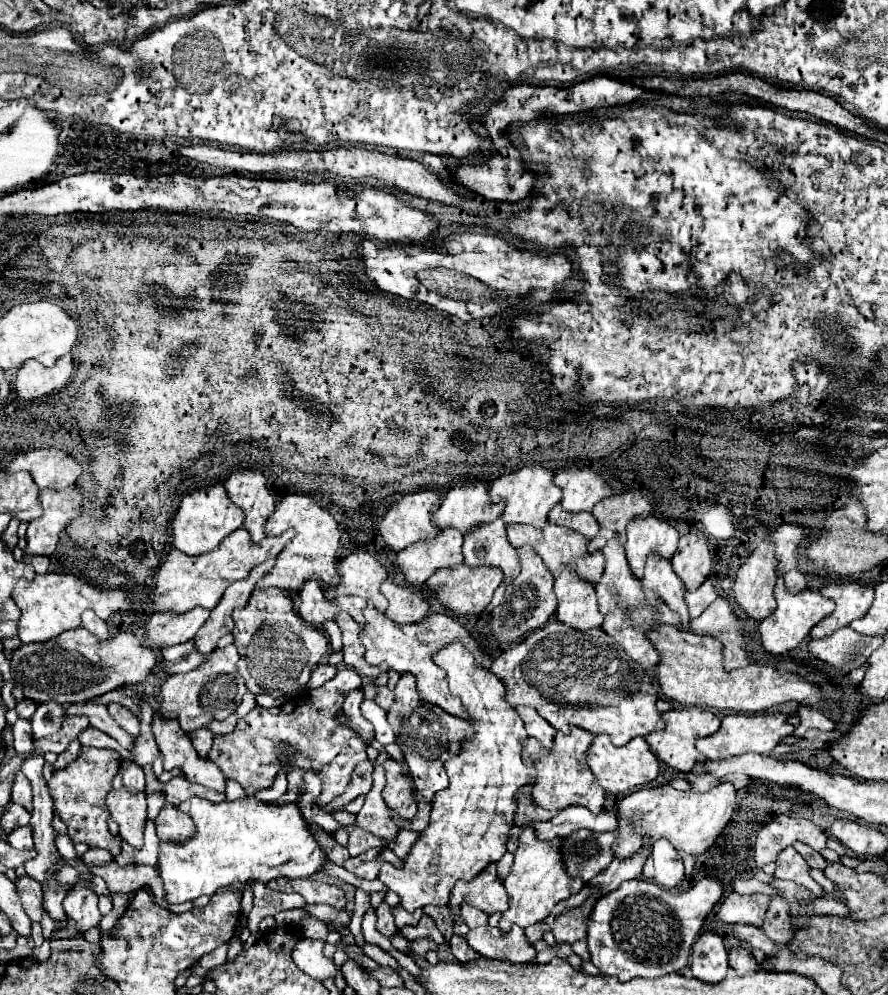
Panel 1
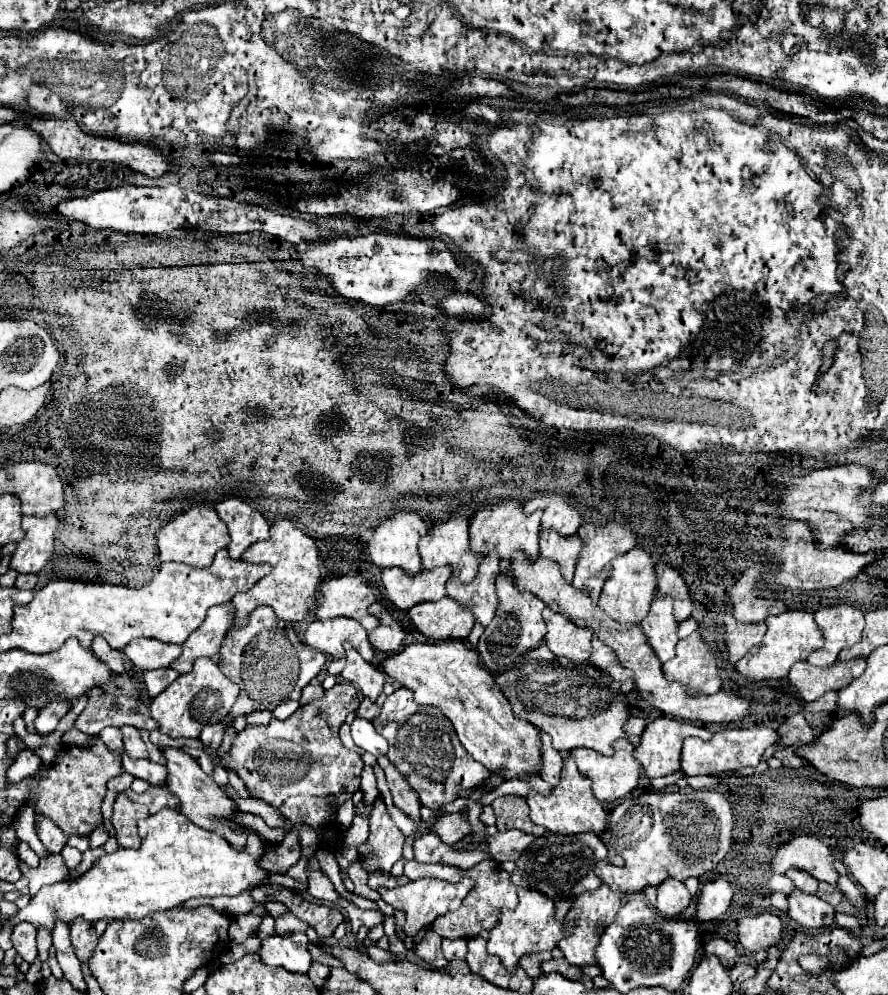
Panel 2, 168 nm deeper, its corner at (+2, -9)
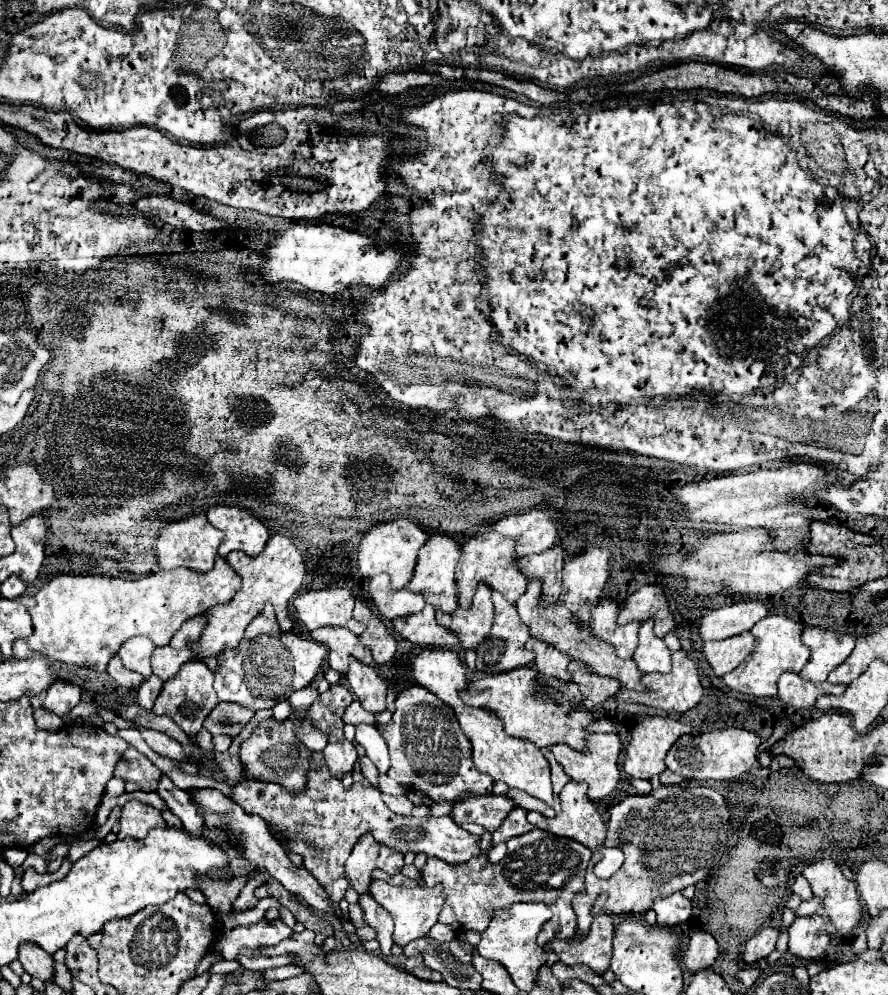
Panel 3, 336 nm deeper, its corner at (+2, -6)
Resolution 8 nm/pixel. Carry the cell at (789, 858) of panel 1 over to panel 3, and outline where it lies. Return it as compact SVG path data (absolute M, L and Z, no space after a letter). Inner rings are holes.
M798 916L788 926L788 950L802 960L818 960L824 956L830 934L828 920L824 916Z

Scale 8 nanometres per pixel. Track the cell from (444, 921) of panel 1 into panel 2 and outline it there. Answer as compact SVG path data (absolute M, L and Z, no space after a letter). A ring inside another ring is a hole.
M428 929L426 937L414 947L414 953L416 953L420 959L424 959L432 969L446 969L448 961L446 961L444 955L442 955L440 943L442 943L442 939Z

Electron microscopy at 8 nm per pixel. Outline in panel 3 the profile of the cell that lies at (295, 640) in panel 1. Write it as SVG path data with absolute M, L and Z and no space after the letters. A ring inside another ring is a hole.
M266 604L264 612L248 624L242 642L236 648L224 648L224 652L218 654L214 690L222 702L238 702L254 710L274 708L278 702L288 700L292 692L308 686L326 656L328 648L324 648L324 644L294 632L282 632L274 608Z

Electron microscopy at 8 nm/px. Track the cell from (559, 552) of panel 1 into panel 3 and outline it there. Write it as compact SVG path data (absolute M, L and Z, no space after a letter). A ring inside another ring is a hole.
M532 580L528 584L526 592L518 598L516 606L518 606L520 618L528 624L532 636L542 638L544 642L548 642L548 644L552 644L556 648L562 648L562 652L568 652L568 656L572 656L576 660L588 662L594 672L600 672L602 676L612 676L612 678L620 680L620 684L624 688L644 692L644 684L640 682L642 672L638 670L638 666L636 666L636 662L632 658L630 660L618 658L616 648L612 644L608 644L606 640L600 640L594 634L590 634L588 638L582 638L584 630L580 628L580 624L576 624L576 616L570 610L566 610L564 604L556 602L556 604L550 604L550 606L542 606L542 580Z

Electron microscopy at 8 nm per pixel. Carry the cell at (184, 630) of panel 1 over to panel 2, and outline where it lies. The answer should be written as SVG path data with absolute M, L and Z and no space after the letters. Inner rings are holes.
M134 639L124 647L124 653L138 669L152 671L168 667L180 655L180 645L160 643L156 639Z

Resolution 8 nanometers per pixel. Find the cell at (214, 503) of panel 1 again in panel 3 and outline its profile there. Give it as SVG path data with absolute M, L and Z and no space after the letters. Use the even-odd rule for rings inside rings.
M194 514L178 522L166 524L156 540L156 556L162 570L172 570L176 566L186 566L198 572L208 572L214 566L214 558L218 554L218 546L224 534L216 530L208 520L206 514Z

